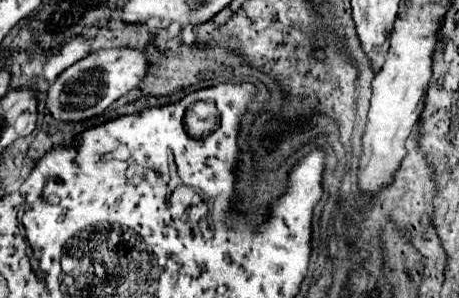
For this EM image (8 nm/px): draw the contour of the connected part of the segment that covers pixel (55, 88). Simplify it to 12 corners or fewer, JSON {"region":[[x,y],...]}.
{"region":[[91,52],[49,86],[59,122],[101,114],[147,74],[145,52]]}

